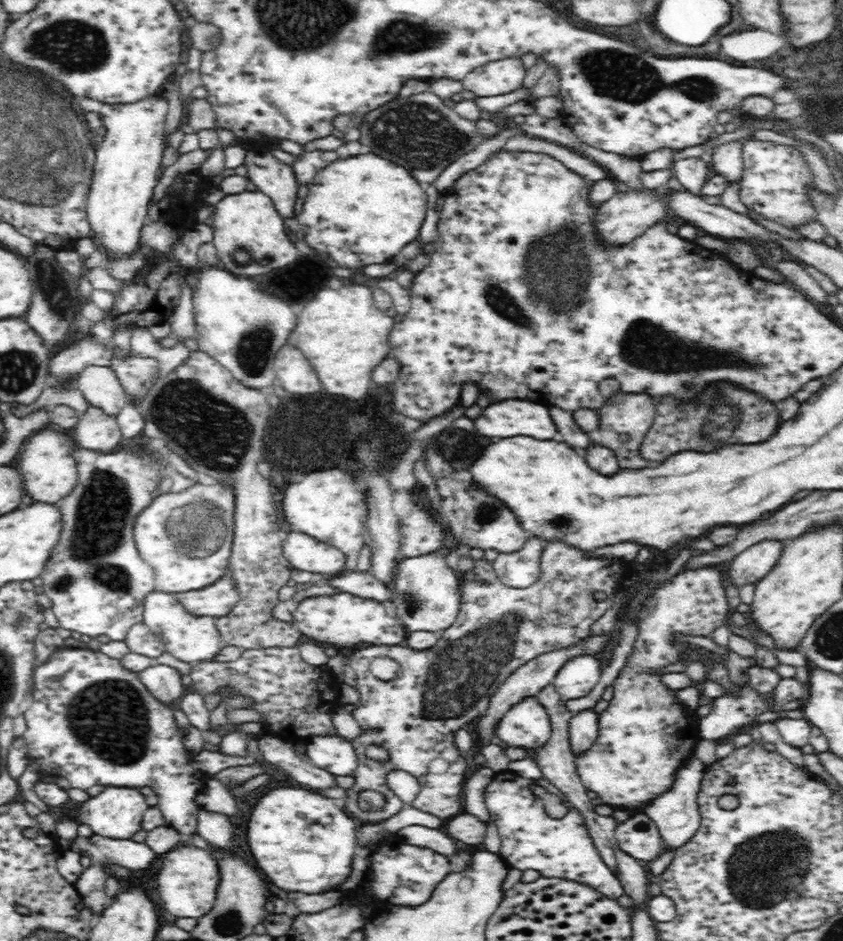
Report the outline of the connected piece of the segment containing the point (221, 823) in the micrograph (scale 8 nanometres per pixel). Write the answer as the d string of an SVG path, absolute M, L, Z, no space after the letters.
M201 808L196 816L195 832L215 846L232 849L230 822L232 820L229 817L226 818L226 815L208 812Z

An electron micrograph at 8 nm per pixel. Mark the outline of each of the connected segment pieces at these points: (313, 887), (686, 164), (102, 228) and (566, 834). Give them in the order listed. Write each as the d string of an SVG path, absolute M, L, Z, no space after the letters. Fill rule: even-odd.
M280 788L268 792L254 808L248 824L248 846L258 868L288 892L322 894L336 890L352 874L358 848L358 824L348 818L334 800L306 792L306 788ZM326 822L330 826L310 826Z
M701 157L678 159L675 164L674 176L693 194L700 192L714 174L710 163L704 162Z
M164 96L136 103L135 105L102 105L90 99L72 100L77 111L91 111L104 115L104 126L107 133L103 137L95 135L94 142L99 145L95 154L94 178L87 198L86 216L90 223L90 238L106 255L106 262L120 262L131 259L142 248L142 229L148 221L148 207L151 206L154 188L158 184L156 171L162 160L162 134L164 122L168 115L169 100Z
M505 774L498 778L500 782L494 780L486 788L486 806L490 818L496 822L500 832L500 854L504 862L508 862L511 868L518 870L537 870L541 872L541 876L567 878L589 884L610 898L617 899L624 896L625 887L616 872L610 870L602 860L578 811L568 804L566 816L552 818L546 813L542 799L534 795L532 789L536 784L542 786L548 794L554 794L565 800L556 786L545 777L531 780L517 774Z

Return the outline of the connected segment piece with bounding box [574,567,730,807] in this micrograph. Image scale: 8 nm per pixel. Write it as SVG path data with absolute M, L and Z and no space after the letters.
M702 567L691 570L690 572L684 572L684 574L678 574L674 580L670 580L666 586L658 589L656 596L646 602L646 607L643 608L641 617L639 618L639 620L641 620L641 631L633 644L633 653L629 656L626 666L621 670L620 676L612 685L614 692L613 699L609 702L609 707L599 714L601 716L599 720L600 738L598 738L596 743L590 746L590 748L586 748L586 750L582 750L582 752L578 752L578 754L574 753L574 770L578 775L578 780L582 783L582 788L584 788L586 792L596 792L597 796L601 798L605 804L622 807L640 806L642 802L648 802L648 800L651 801L653 798L656 798L656 796L660 796L662 792L666 792L666 788L670 788L676 768L682 764L682 760L688 758L690 750L700 742L701 737L698 735L696 720L694 720L692 716L688 716L689 710L686 708L686 716L684 716L682 704L673 696L673 690L666 688L661 683L660 676L648 674L648 672L655 671L677 660L679 651L676 650L672 644L672 641L674 641L671 636L672 633L682 633L690 636L706 636L706 634L710 634L712 630L716 630L716 628L726 622L726 618L728 618L728 614L730 614L730 604L728 604L728 596L726 596L726 579L727 575L723 570L717 570L713 567Z

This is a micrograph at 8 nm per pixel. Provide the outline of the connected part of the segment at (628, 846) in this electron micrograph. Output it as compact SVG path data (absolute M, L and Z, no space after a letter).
M647 814L626 819L616 827L615 837L621 849L636 860L653 861L668 849L658 825Z

